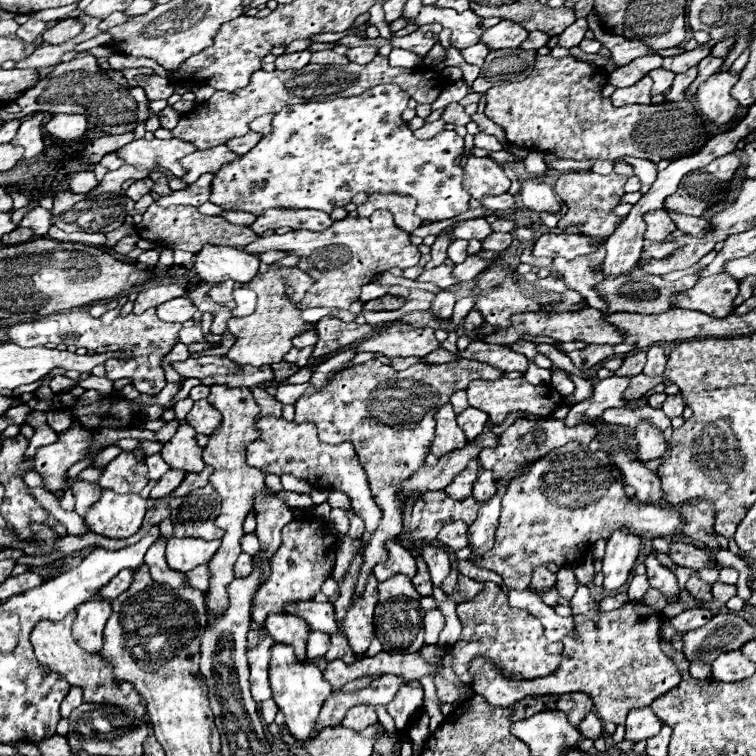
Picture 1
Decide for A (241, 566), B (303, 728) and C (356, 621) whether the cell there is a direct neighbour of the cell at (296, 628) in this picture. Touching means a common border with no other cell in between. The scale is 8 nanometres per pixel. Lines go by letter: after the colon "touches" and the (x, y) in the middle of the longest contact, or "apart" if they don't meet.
A: apart
B: touches (292, 649)
C: apart

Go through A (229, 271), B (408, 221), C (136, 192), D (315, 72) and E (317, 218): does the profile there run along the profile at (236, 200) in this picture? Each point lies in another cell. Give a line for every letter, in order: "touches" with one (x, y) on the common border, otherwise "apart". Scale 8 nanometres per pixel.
A: apart
B: touches (394, 191)
C: apart
D: touches (348, 96)
E: touches (295, 207)

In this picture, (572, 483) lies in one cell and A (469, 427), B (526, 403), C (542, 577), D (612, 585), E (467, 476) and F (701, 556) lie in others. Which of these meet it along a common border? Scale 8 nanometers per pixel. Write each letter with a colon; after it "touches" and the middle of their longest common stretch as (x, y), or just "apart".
A: apart
B: apart
C: touches (532, 573)
D: touches (624, 531)
E: apart
F: touches (681, 540)

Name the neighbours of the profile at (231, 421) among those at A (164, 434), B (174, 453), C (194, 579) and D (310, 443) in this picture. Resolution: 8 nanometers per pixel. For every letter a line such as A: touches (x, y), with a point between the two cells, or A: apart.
A: apart
B: touches (202, 458)
C: touches (208, 577)
D: touches (247, 447)

